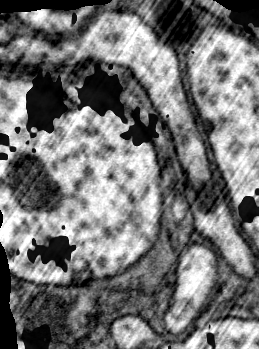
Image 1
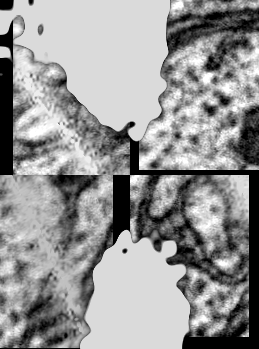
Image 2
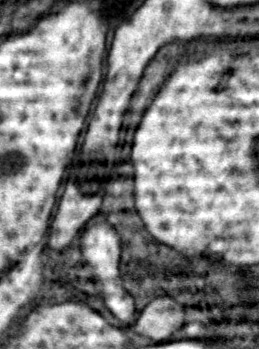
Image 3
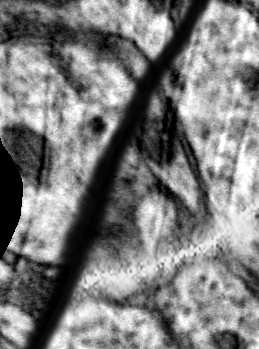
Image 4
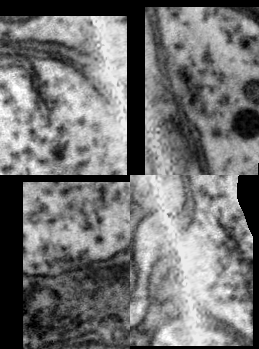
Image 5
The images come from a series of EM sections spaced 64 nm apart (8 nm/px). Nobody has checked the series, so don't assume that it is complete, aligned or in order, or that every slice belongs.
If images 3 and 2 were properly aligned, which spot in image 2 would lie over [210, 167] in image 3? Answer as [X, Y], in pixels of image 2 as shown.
[207, 144]

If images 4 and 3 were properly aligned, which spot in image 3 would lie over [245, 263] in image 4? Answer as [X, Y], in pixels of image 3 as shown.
[29, 309]

